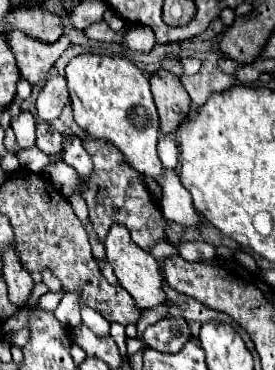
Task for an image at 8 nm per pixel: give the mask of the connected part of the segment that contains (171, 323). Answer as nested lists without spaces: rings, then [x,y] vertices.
[[[162,318],[156,324],[148,326],[142,338],[150,348],[174,354],[180,352],[180,348],[192,338],[192,334],[184,318]]]

